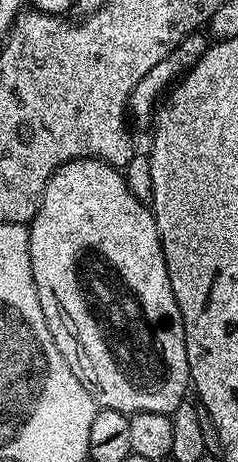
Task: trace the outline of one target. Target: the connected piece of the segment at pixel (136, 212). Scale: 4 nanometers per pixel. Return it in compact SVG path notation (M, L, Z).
M74 159L61 165L49 177L43 195L39 199L39 212L31 218L27 232L29 233L29 261L33 265L33 285L37 289L37 301L41 301L41 313L45 313L49 333L53 333L53 341L57 341L57 349L61 349L61 357L69 361L69 369L73 369L73 373L85 385L85 389L93 396L96 404L100 408L108 407L114 411L120 411L122 415L128 417L137 413L173 414L177 405L181 405L188 398L191 387L183 318L177 301L173 297L173 289L169 285L165 253L157 233L155 214L152 213L148 204L133 197L129 185L123 180L123 171L111 166L103 159Z

